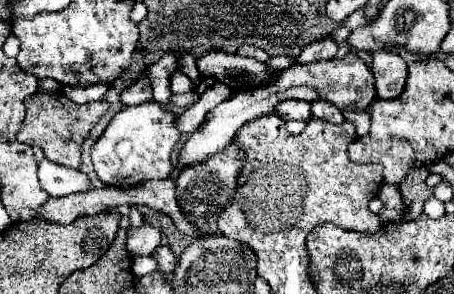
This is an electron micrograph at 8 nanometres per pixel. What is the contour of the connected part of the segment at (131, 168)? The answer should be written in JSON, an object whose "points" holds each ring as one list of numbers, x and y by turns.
{"points":[[155,101,119,111,91,149,99,179,115,187,135,187,151,179,167,179,173,171,171,155,181,139,175,123,177,115]]}

